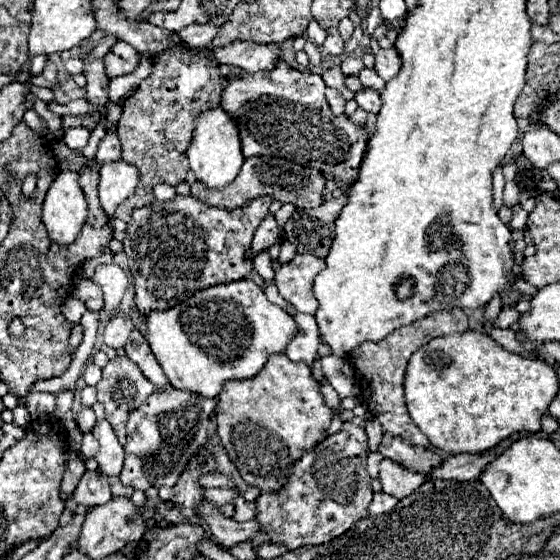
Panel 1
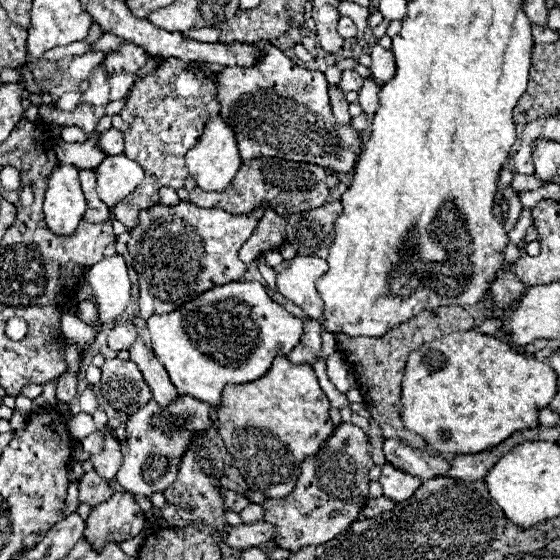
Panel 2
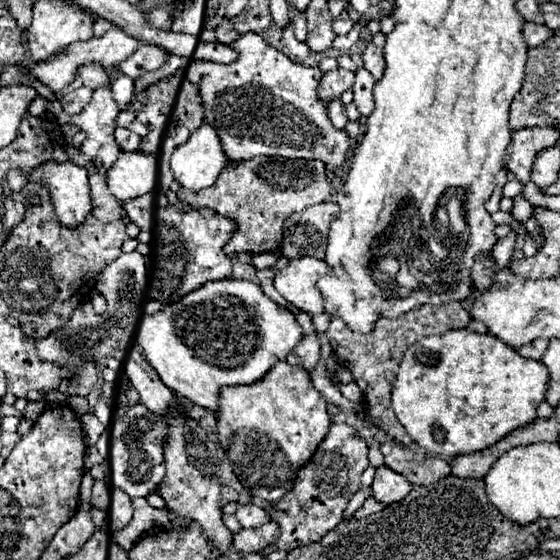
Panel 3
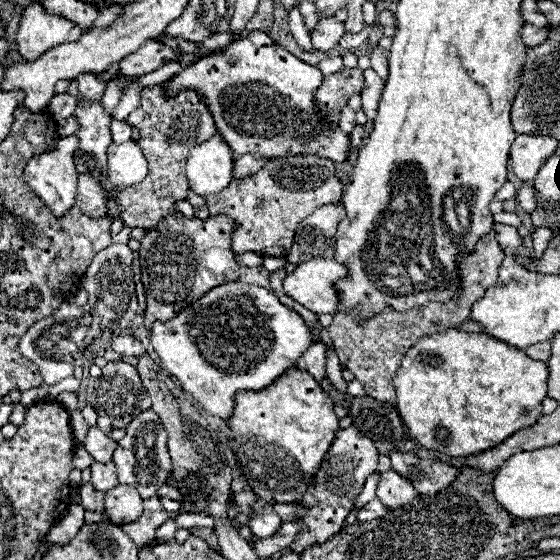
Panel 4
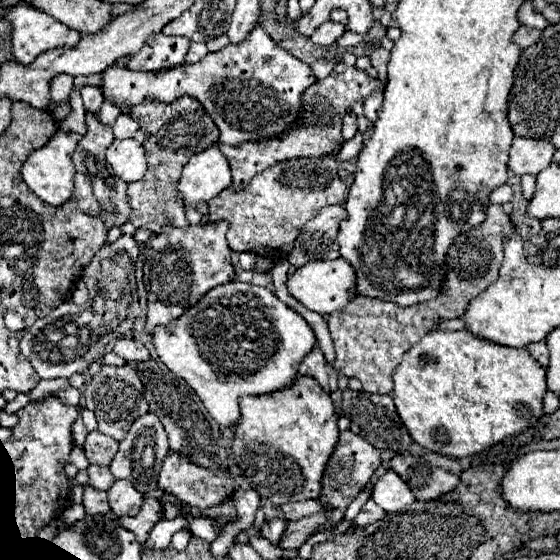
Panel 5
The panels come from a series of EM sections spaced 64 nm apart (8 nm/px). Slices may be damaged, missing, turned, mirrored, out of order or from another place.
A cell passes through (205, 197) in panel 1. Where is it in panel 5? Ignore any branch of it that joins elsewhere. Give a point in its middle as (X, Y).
(265, 218)

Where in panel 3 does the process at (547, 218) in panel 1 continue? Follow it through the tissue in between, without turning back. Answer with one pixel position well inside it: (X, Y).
(553, 257)

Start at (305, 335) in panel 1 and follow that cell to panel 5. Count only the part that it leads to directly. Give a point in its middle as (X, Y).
(314, 365)

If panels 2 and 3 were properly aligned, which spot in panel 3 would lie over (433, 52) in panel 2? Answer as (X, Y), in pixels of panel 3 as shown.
(427, 51)

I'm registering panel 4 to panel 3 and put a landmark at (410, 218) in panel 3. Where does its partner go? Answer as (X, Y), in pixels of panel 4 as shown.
(413, 219)

